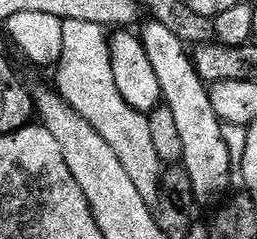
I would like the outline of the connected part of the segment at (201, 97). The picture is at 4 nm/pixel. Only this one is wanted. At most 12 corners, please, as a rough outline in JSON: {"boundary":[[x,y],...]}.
{"boundary":[[149,19],[140,41],[182,137],[196,200],[234,160],[189,49]]}

